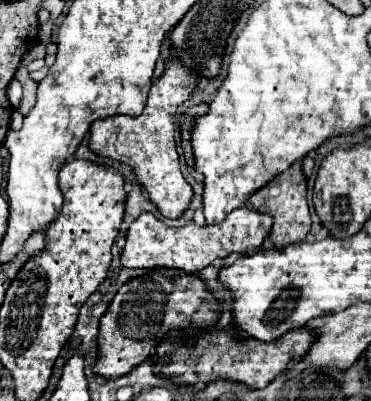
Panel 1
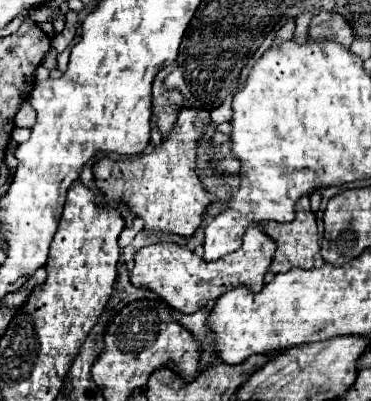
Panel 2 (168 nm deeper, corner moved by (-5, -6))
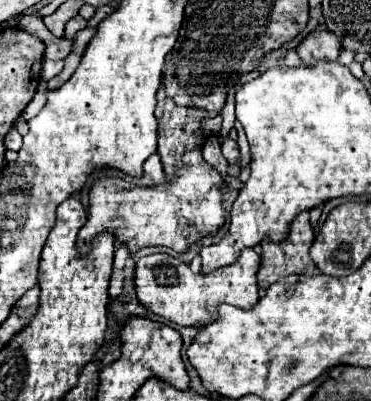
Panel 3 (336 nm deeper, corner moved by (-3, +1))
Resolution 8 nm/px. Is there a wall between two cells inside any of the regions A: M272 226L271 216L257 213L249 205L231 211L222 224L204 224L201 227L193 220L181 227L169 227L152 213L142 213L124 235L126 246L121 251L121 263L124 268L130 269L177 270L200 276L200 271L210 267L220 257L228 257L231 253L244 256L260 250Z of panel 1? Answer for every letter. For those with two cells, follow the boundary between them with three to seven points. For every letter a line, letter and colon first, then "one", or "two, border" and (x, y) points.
A: one

